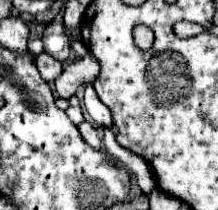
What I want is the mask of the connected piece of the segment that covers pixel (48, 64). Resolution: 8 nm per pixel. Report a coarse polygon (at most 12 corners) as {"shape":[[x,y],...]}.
{"shape":[[47,53],[35,55],[41,77],[47,83],[61,75],[63,65]]}

